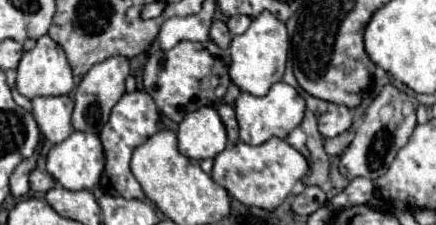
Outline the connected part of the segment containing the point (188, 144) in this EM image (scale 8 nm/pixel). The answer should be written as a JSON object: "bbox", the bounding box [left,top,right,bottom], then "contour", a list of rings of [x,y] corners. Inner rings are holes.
{"bbox":[178,106,226,160],"contour":[[[212,106],[188,114],[178,126],[178,148],[192,160],[214,158],[226,148],[226,128]]]}

